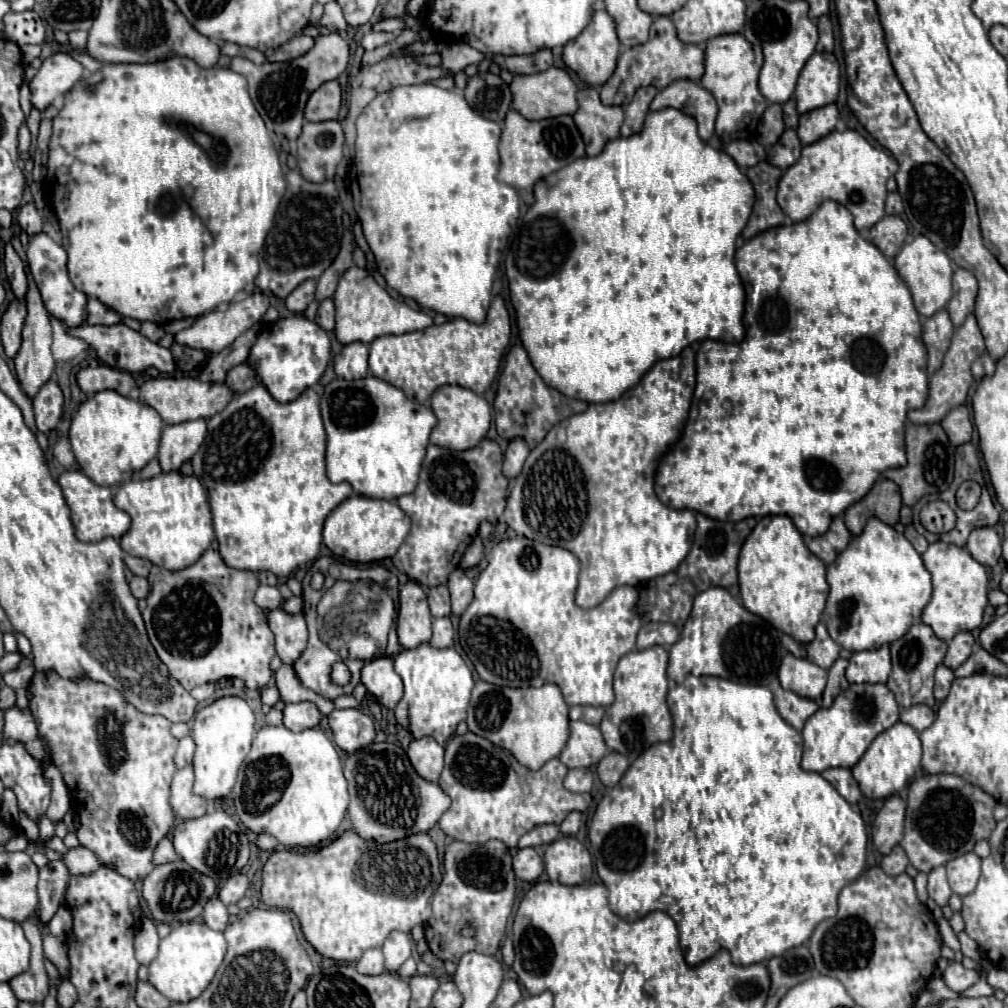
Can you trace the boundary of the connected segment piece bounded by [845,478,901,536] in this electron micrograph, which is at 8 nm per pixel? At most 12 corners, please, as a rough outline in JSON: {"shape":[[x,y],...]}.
{"shape":[[887,478],[845,512],[853,536],[875,516],[889,526],[899,522],[899,486]]}

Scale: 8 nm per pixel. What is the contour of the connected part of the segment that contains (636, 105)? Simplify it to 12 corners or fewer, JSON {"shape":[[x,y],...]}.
{"shape":[[655,86],[639,88],[625,108],[623,136],[643,128]]}

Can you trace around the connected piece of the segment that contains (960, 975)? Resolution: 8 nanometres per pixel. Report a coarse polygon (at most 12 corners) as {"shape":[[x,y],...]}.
{"shape":[[955,962],[943,978],[951,990],[963,992],[981,976]]}

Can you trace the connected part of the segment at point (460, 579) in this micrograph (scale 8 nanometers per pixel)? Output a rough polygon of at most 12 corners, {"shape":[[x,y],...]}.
{"shape":[[461,568],[449,576],[453,614],[473,602],[473,580]]}

